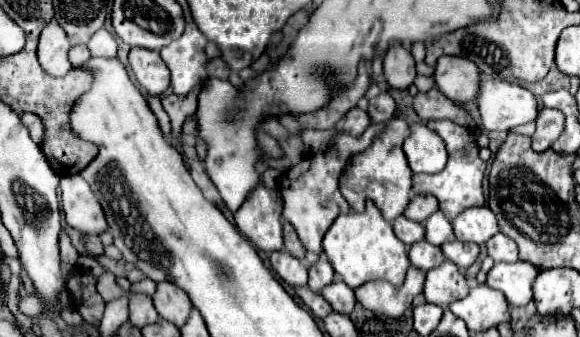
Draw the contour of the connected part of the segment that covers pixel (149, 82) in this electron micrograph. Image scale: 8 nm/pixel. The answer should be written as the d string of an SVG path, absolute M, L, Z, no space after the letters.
M132 48L128 54L128 62L136 76L136 82L148 94L162 94L168 90L170 72L164 66L158 52L146 50L146 48Z

